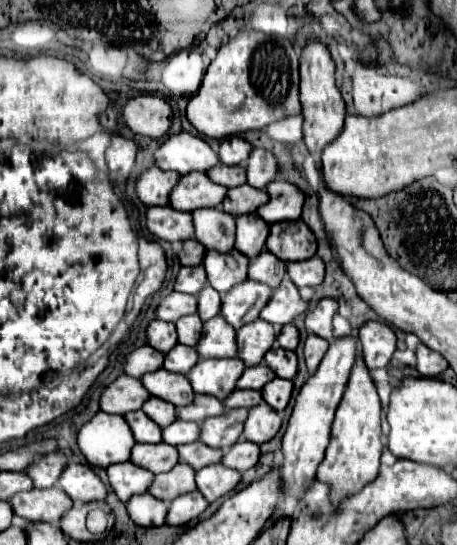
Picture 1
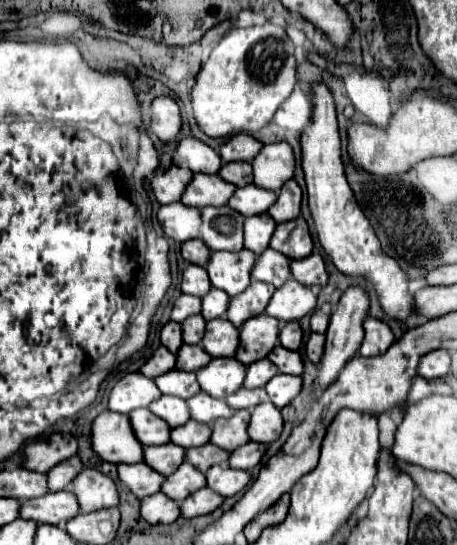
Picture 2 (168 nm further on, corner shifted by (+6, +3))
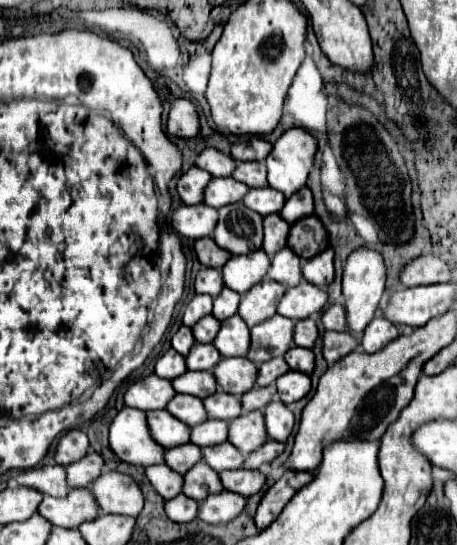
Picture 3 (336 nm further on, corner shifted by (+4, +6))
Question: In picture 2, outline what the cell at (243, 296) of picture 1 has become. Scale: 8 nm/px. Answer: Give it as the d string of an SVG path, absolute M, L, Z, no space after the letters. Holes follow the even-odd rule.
M253 281L247 287L247 291L235 295L229 301L229 309L225 313L227 319L235 327L241 327L247 319L265 313L265 307L267 307L273 293L275 293L275 287L271 287L267 283L261 283L261 281Z

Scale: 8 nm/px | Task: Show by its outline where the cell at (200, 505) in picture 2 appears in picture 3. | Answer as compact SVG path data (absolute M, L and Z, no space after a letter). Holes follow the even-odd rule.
M221 490L217 494L209 494L199 504L199 518L209 524L229 522L243 512L243 506L245 506L243 496L237 496L235 492L229 490Z

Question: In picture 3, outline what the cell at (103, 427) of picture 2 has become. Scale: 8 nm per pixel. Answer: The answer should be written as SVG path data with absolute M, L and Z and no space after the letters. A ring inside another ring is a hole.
M123 408L109 426L109 446L125 462L135 466L149 466L163 462L161 446L153 444L145 428L145 412Z

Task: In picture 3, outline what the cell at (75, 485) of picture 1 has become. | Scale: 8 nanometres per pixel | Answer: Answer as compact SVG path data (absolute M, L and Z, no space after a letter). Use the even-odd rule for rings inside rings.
M103 472L89 486L101 514L137 516L143 508L143 494L137 484L119 472Z

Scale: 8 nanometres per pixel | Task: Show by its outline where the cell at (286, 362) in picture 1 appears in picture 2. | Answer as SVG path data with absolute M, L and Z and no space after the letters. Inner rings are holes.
M277 345L269 353L269 359L279 367L279 373L303 375L303 359L301 359L299 351L291 351L291 349L285 349L283 345Z

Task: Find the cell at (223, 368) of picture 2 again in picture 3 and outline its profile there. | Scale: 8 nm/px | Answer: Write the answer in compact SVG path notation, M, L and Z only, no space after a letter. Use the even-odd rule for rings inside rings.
M221 358L219 364L213 368L213 376L217 386L233 396L245 394L255 384L257 368L247 358Z

